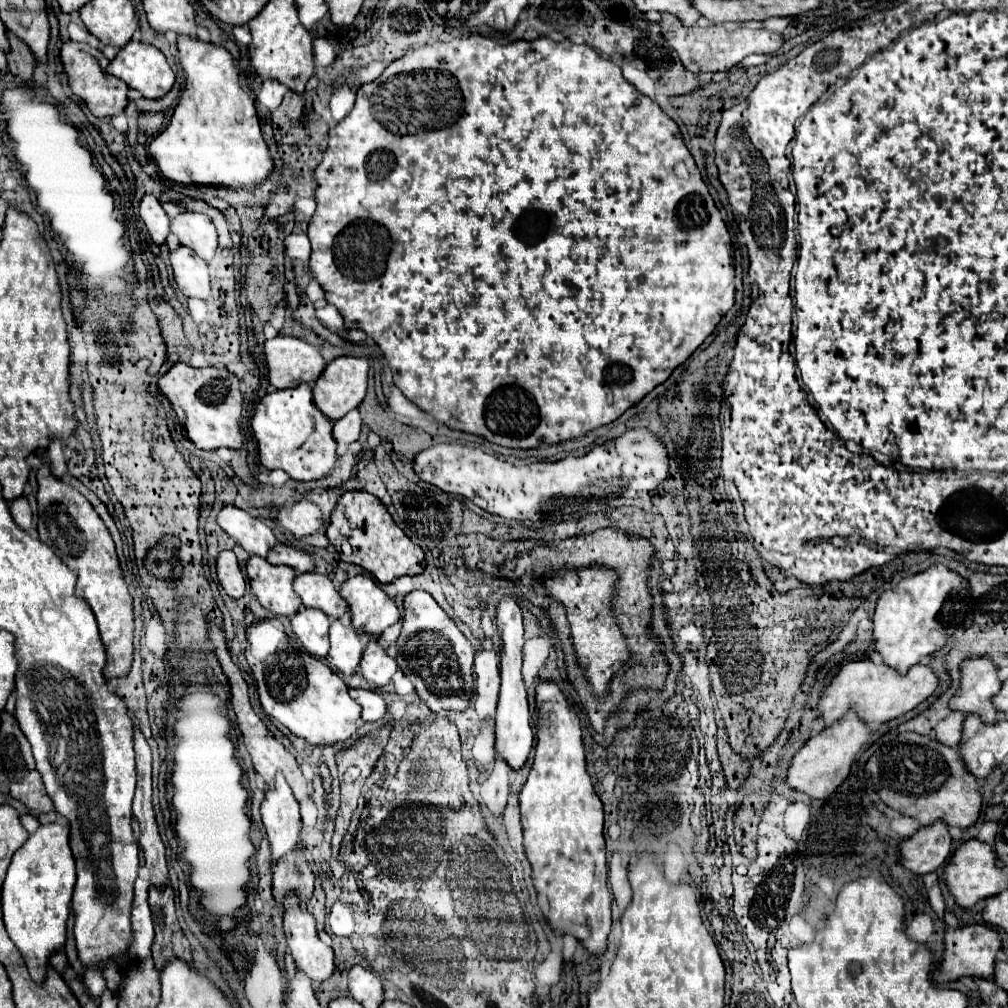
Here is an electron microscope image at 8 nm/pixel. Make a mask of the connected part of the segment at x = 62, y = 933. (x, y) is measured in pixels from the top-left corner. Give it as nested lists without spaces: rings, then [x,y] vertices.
[[[48,823],[30,833],[24,847],[14,853],[2,887],[2,917],[6,931],[22,953],[36,983],[44,981],[48,957],[62,949],[66,941],[66,921],[76,883],[74,857],[68,847],[68,831],[70,827],[66,823]]]

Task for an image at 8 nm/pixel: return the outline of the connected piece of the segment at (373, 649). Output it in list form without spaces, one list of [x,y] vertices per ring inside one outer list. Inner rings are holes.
[[[370,641],[362,661],[360,661],[360,671],[364,679],[370,683],[370,687],[384,687],[392,681],[398,665],[396,661],[382,649],[376,641]]]

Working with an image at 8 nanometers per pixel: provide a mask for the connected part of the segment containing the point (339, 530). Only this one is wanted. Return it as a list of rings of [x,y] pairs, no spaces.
[[[348,491],[340,497],[326,531],[330,543],[340,553],[342,561],[360,565],[372,573],[382,585],[392,583],[402,575],[418,575],[426,567],[424,551],[412,543],[394,523],[384,503],[366,491]]]

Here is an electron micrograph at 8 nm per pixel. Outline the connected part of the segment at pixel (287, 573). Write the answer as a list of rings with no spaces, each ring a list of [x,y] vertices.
[[[250,557],[246,563],[250,587],[260,605],[276,615],[292,617],[300,611],[302,601],[292,589],[296,571],[284,565],[270,565],[262,557]]]

